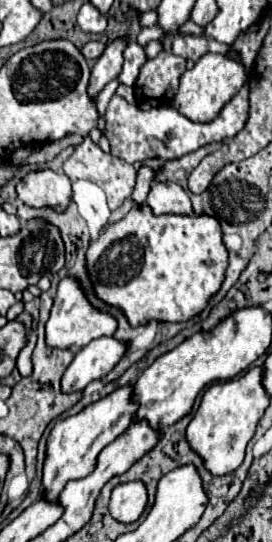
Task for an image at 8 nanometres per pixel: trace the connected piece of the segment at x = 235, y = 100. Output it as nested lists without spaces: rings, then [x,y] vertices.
[[[249,82],[233,96],[219,112],[219,116],[211,122],[193,122],[177,112],[173,106],[157,106],[151,110],[139,110],[135,104],[129,104],[121,96],[113,96],[105,110],[105,136],[111,144],[111,154],[125,162],[143,162],[143,160],[159,160],[167,162],[179,156],[185,156],[193,150],[199,150],[205,144],[221,142],[233,138],[239,130],[243,130],[249,118]]]

